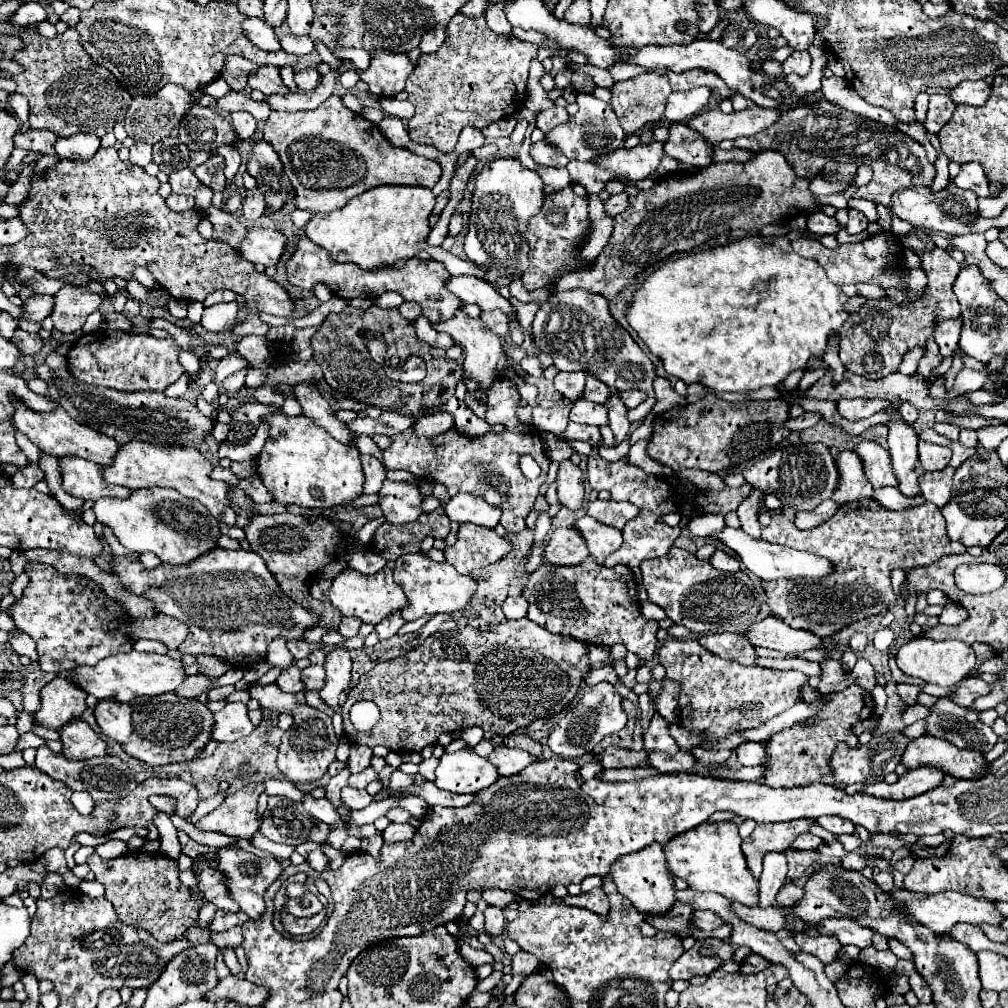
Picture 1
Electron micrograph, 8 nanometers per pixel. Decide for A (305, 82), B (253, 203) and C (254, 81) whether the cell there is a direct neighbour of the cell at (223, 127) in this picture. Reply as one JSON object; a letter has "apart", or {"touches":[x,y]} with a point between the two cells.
{"A":"apart","B":"apart","C":"apart"}

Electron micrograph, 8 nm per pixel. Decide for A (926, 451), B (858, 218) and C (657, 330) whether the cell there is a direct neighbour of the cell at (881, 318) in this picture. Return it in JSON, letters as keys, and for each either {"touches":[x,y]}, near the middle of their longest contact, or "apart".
{"A":"apart","B":"apart","C":{"touches":[842,325]}}

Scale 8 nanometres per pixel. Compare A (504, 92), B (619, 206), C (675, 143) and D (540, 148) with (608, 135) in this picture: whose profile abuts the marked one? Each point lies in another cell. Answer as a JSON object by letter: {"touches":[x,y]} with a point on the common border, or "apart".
{"A":"apart","B":"apart","C":"apart","D":{"touches":[557,148]}}

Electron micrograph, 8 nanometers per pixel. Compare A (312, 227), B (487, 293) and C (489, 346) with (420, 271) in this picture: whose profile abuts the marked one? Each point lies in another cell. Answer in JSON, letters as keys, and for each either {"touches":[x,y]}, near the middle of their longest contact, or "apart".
{"A":{"touches":[353,262]},"B":{"touches":[453,292]},"C":{"touches":[449,318]}}

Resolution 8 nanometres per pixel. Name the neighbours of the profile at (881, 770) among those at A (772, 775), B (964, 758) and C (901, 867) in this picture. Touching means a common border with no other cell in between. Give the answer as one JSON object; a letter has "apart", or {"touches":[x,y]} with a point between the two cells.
{"A":{"touches":[834,749]},"B":{"touches":[903,752]},"C":"apart"}

